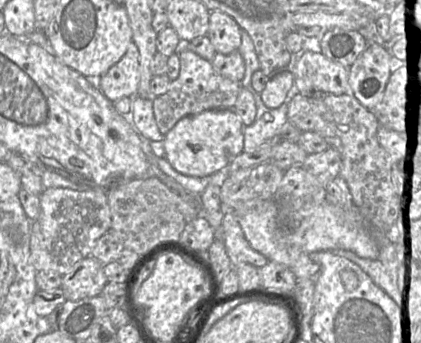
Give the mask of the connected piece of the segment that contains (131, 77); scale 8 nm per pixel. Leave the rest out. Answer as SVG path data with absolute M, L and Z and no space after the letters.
M131 42L123 57L94 83L112 102L137 95L140 83L139 50Z

